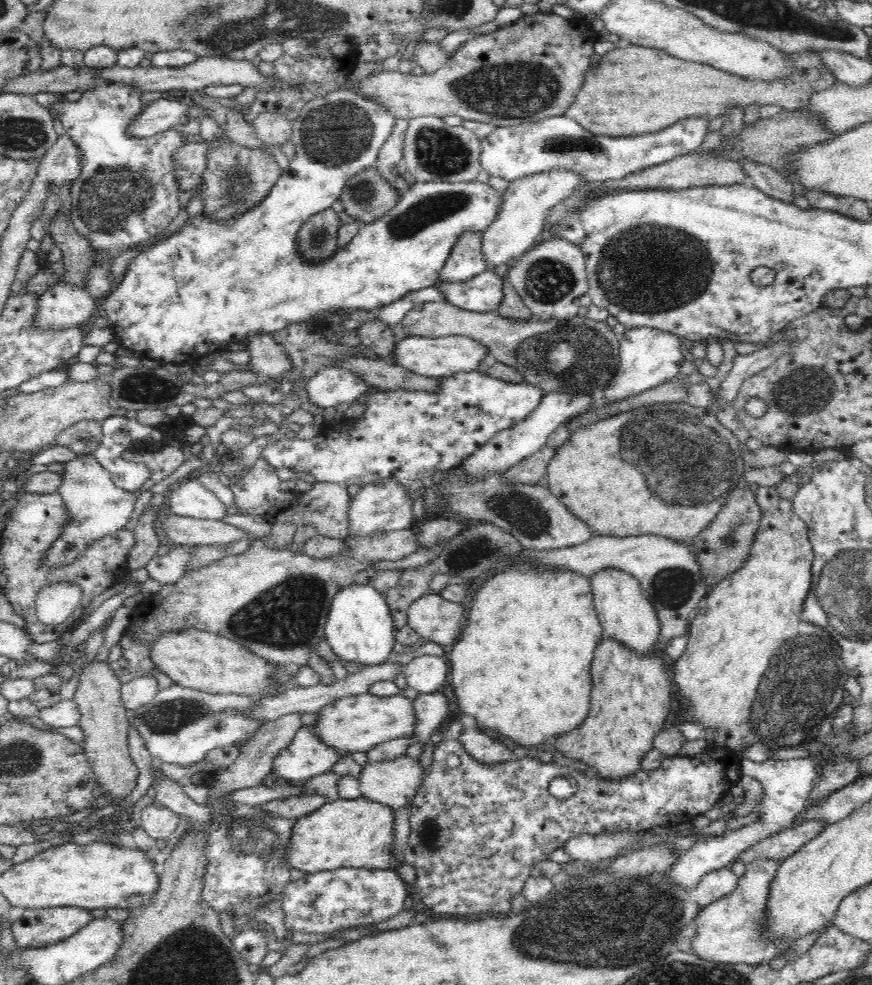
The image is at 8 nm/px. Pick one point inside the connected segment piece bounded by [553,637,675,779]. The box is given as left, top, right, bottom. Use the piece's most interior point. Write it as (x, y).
(632, 701)

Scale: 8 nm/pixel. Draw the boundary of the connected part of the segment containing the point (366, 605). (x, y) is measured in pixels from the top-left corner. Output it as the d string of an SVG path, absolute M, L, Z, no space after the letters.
M350 583L340 587L332 599L325 625L325 639L336 658L365 667L384 664L396 643L396 630L390 607L381 592L371 584Z

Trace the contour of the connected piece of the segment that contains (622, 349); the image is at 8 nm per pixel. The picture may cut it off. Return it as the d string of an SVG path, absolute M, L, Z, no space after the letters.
M627 328L619 341L620 366L616 368L612 384L608 384L608 388L604 390L604 397L610 402L636 396L646 389L659 387L660 384L672 380L679 375L680 362L688 357L679 337L656 328Z

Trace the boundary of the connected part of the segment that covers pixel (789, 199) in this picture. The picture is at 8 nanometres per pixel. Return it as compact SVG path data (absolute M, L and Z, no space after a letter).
M741 161L744 171L748 178L745 180L742 186L755 187L760 192L771 196L772 199L786 202L790 205L795 200L794 188L791 182L785 179L785 176L780 172L772 169L769 165L758 164L752 161Z

